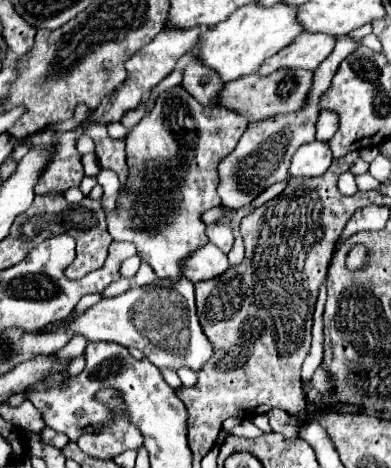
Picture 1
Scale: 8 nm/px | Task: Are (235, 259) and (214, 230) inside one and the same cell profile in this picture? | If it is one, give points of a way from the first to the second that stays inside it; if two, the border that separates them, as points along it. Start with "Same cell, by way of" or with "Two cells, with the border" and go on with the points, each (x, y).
Two cells, with the border (227, 255), (228, 252), (231, 252), (232, 248), (234, 247), (235, 238), (233, 229)

